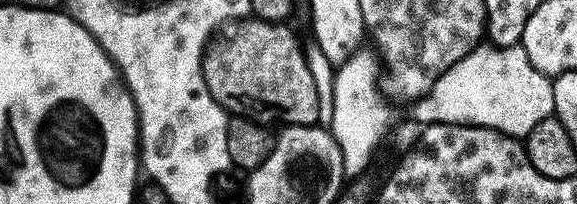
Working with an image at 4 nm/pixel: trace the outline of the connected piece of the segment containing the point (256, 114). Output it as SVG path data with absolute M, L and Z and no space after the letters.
M255 18L245 19L243 22L235 25L236 33L228 40L228 45L220 52L220 57L213 62L212 65L207 65L204 77L208 82L208 89L212 96L225 110L237 116L246 116L250 120L255 120L265 126L287 126L290 124L316 124L320 116L320 88L316 85L316 76L312 73L312 68L308 65L308 60L304 57L304 52L300 49L300 40L294 33L288 29L287 23L281 22L271 24L268 20L257 20Z

